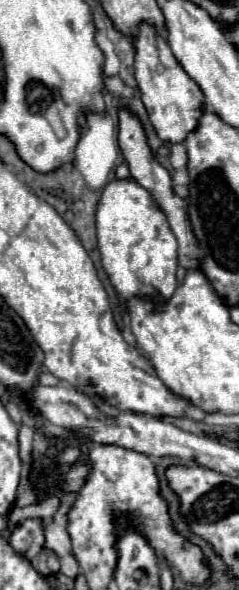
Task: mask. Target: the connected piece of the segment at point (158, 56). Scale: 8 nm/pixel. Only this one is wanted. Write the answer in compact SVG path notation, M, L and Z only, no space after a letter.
M141 23L137 29L135 79L149 113L149 121L153 123L159 139L169 143L183 143L187 135L199 125L199 119L205 111L205 97L199 85L183 71L165 39L147 23Z

